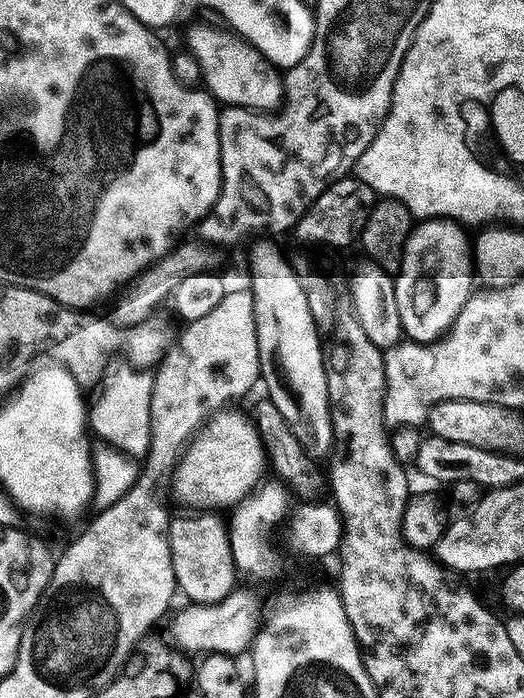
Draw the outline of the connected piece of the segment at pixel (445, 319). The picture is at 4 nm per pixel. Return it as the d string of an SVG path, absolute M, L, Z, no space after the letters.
M424 218L404 242L400 271L395 273L398 318L403 335L412 342L431 342L451 327L456 315L474 291L474 248L470 236L457 221Z

